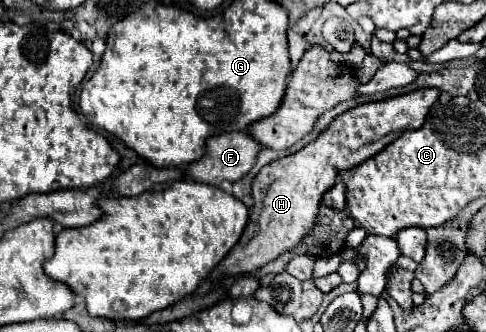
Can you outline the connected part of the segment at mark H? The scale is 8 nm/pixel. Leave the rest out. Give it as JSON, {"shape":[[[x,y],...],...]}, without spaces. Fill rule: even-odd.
{"shape":[[[422,89],[386,101],[358,105],[336,117],[316,141],[312,141],[298,153],[262,167],[252,183],[254,205],[250,209],[248,225],[236,247],[214,269],[210,279],[214,281],[216,277],[224,275],[256,271],[266,263],[274,261],[278,255],[292,251],[314,225],[322,195],[334,187],[336,175],[374,157],[386,145],[384,139],[388,139],[388,143],[392,141],[392,133],[406,133],[422,127],[428,109],[436,99],[438,93],[434,89]]]}

